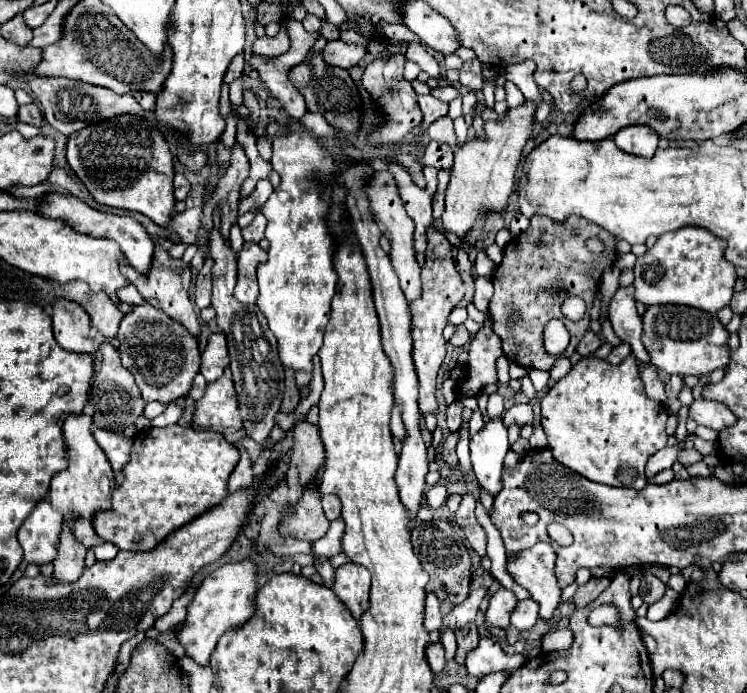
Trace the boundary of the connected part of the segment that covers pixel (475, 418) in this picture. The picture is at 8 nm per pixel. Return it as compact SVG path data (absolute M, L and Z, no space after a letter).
M480 409L473 411L472 417L469 421L469 440L484 426L484 418Z

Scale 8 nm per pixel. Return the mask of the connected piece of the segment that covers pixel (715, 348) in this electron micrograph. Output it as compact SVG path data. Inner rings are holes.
M656 305L648 307L644 317L642 343L650 353L652 365L670 375L708 375L714 369L726 367L730 363L728 331L720 319L712 313L686 307L686 305ZM724 343L724 345L714 345Z

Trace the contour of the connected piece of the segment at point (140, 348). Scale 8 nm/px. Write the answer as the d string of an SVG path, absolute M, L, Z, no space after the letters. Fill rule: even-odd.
M146 303L122 319L116 339L120 343L118 351L122 365L136 377L136 385L140 387L144 401L172 403L188 395L194 375L200 369L200 351L198 341L180 323Z

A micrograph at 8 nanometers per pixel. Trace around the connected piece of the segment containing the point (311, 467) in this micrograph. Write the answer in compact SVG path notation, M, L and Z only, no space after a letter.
M300 421L294 425L294 445L290 451L290 469L286 473L286 483L290 487L288 503L296 503L302 497L302 487L318 479L318 469L324 463L324 447L318 427Z

